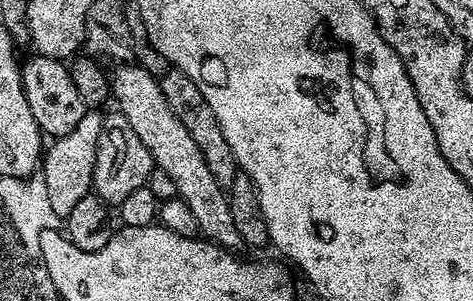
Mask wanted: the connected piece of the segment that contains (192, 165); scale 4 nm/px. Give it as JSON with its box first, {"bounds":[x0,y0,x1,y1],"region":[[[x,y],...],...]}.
{"bounds":[110,65,244,249],"region":[[[119,65],[110,76],[110,94],[114,102],[119,102],[118,114],[129,121],[129,129],[137,133],[141,145],[149,149],[151,162],[158,170],[169,173],[173,177],[173,185],[177,185],[177,196],[189,205],[193,218],[197,220],[199,235],[210,239],[218,247],[239,249],[244,246],[241,233],[237,233],[237,225],[233,225],[233,213],[228,192],[217,185],[217,177],[209,173],[209,165],[205,165],[205,156],[201,149],[189,137],[189,129],[177,121],[177,113],[169,109],[169,101],[165,101],[165,93],[161,93],[159,79],[150,75],[140,65]]]}

